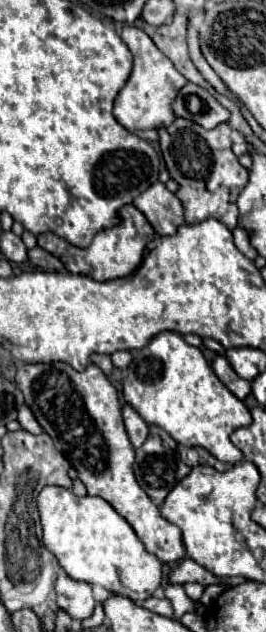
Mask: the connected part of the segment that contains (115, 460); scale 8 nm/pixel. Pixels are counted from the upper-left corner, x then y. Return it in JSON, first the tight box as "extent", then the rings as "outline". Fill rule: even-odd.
{"extent":[16,363,184,563],"outline":[[[24,363],[16,371],[16,385],[24,393],[26,405],[34,413],[40,427],[52,437],[54,447],[78,471],[88,495],[108,501],[120,517],[128,521],[146,551],[154,553],[162,563],[176,563],[184,557],[182,533],[160,515],[160,509],[150,503],[150,497],[140,489],[132,463],[134,447],[122,423],[122,411],[116,389],[106,375],[88,365],[84,371],[72,369],[68,363]]]}

